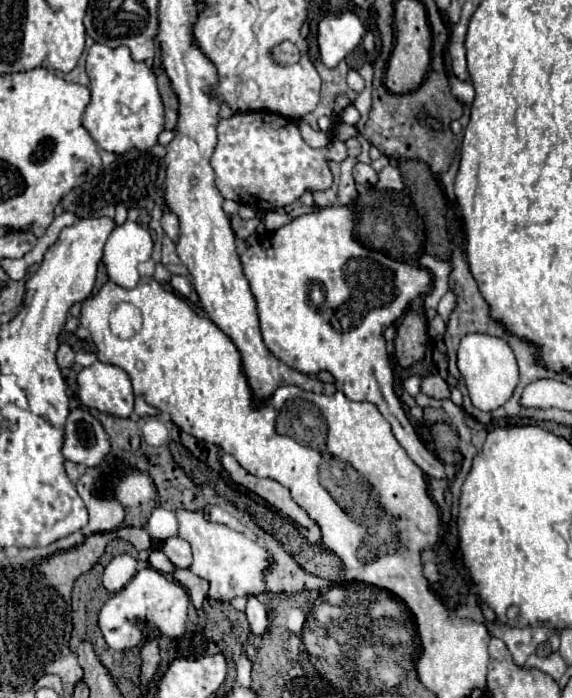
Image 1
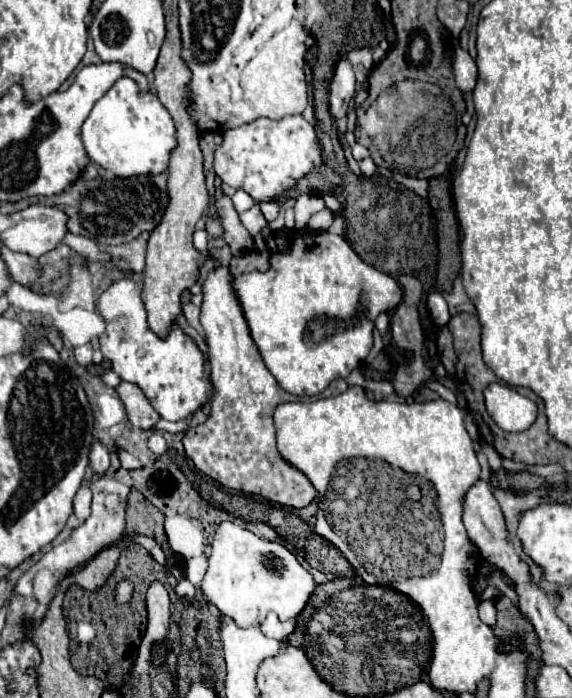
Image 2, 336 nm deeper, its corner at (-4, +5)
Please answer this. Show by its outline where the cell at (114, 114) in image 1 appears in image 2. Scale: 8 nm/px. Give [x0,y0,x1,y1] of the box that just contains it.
[82,76,176,178]

